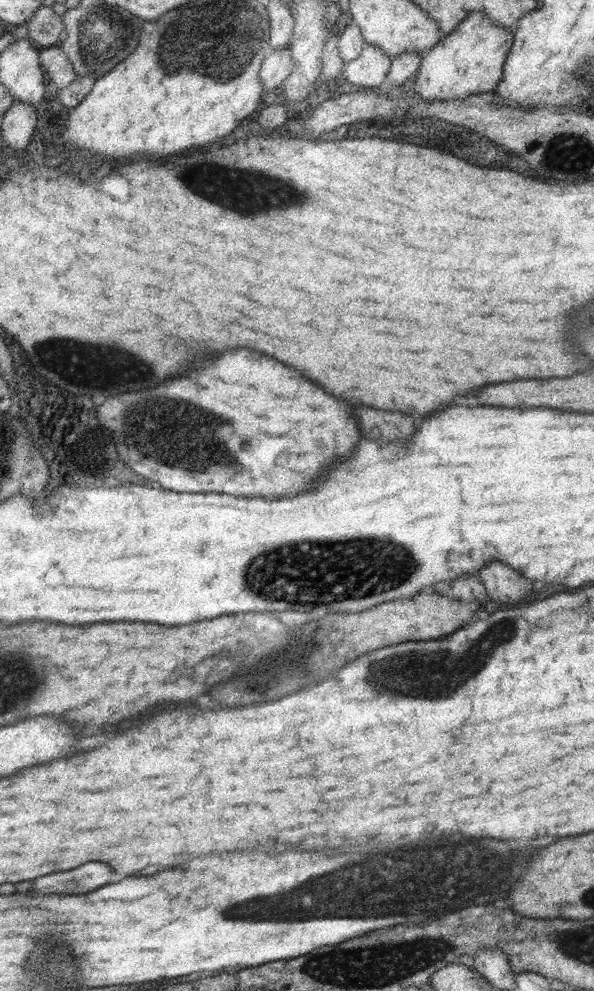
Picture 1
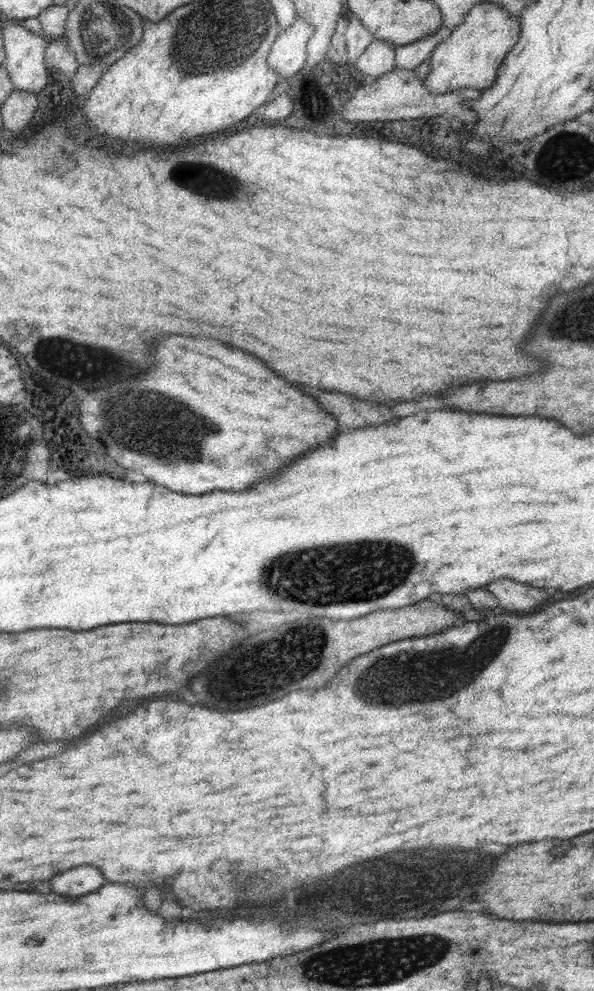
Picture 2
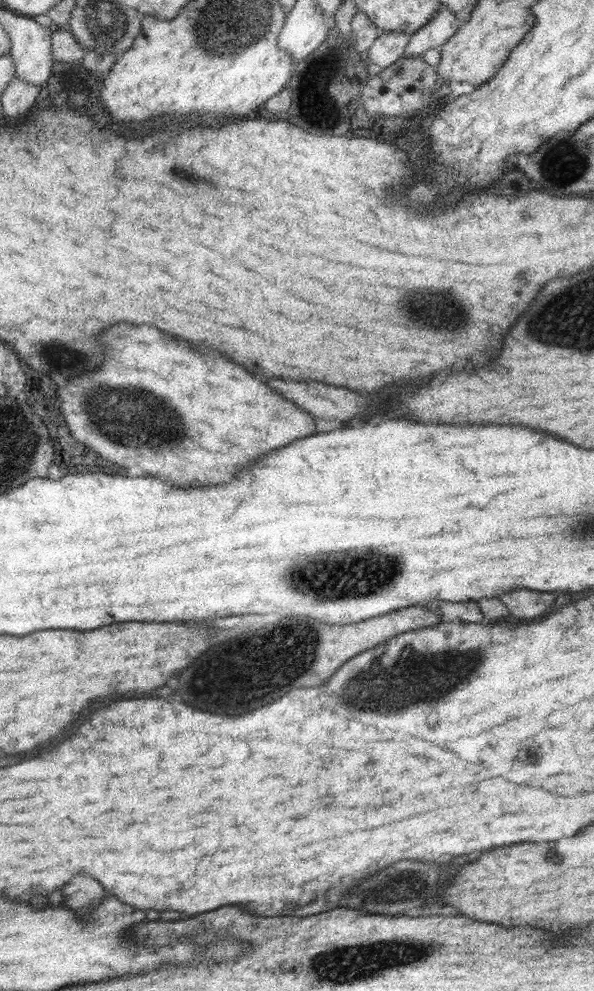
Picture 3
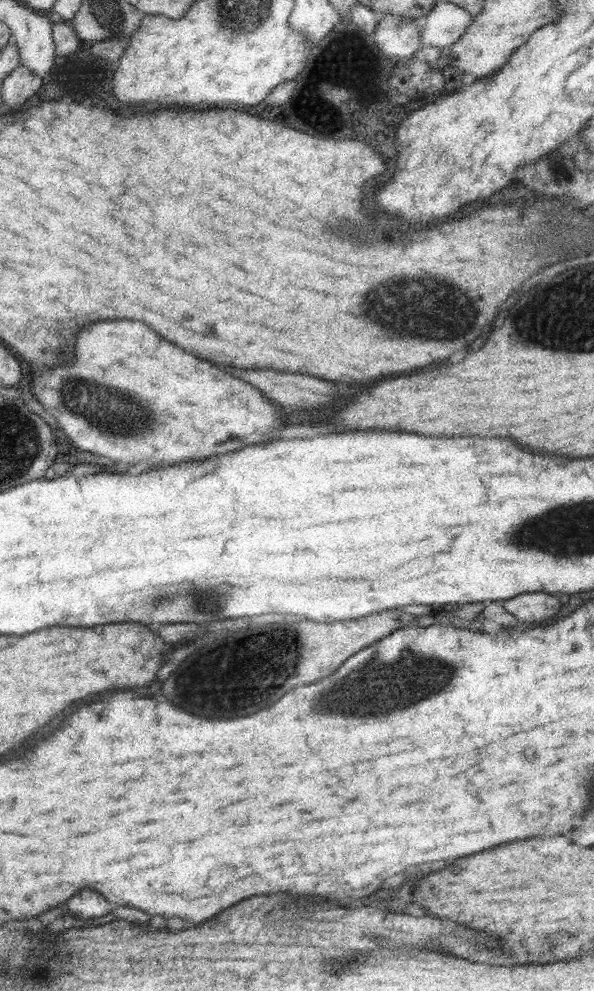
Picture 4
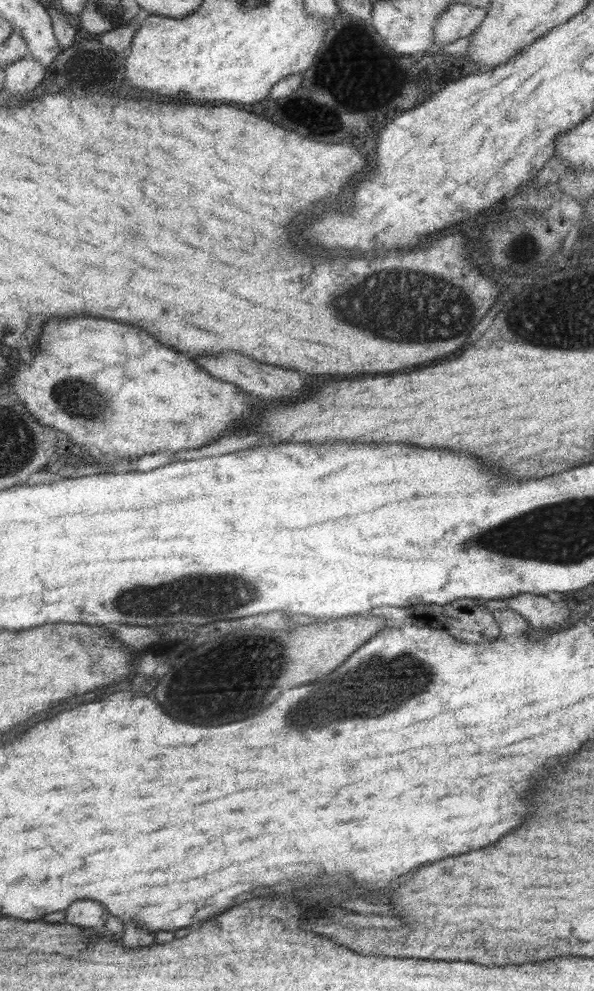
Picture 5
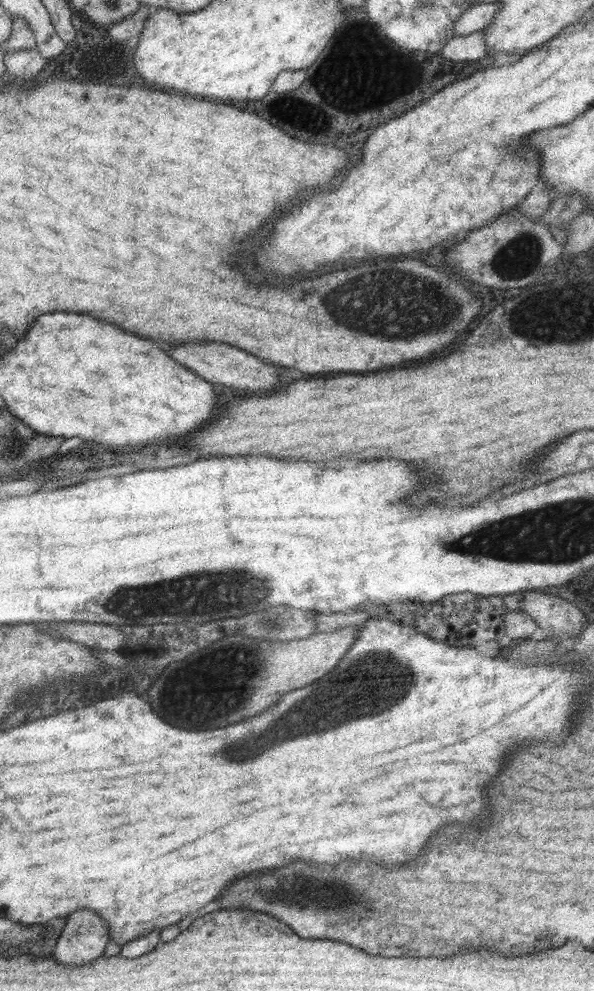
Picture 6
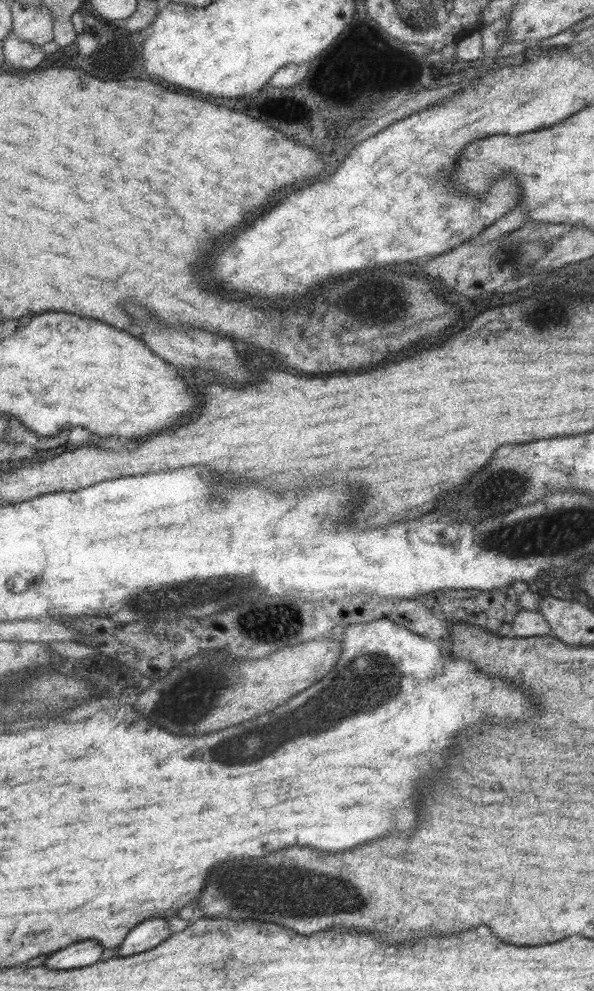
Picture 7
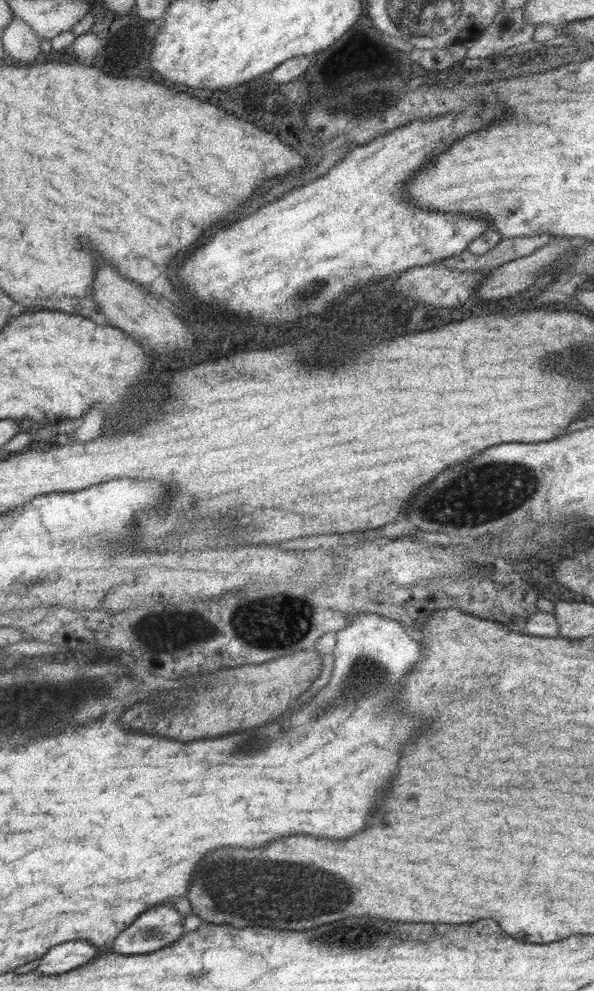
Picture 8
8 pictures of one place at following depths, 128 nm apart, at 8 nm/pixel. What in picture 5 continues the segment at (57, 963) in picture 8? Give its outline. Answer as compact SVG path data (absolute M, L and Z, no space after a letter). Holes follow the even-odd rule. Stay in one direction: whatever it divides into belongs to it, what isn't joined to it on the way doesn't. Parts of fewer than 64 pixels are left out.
M77 900L65 910L65 922L75 924L81 928L91 928L96 934L104 934L106 929L103 928L107 920L107 910L93 902L93 900Z

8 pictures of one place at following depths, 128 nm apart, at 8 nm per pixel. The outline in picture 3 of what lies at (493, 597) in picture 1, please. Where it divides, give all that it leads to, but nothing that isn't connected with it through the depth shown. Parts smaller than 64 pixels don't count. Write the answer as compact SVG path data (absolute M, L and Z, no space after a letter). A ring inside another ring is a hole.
M510 590L497 596L497 598L507 607L510 619L531 620L541 614L545 614L555 600L557 594L551 592L535 592L535 590Z

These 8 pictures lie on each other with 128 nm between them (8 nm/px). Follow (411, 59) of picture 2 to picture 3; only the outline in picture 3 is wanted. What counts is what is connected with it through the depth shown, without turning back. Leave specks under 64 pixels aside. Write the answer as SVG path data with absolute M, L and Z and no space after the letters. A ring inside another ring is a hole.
M440 6L429 22L412 32L403 57L421 57L425 50L440 47L455 34L460 23L451 10Z

